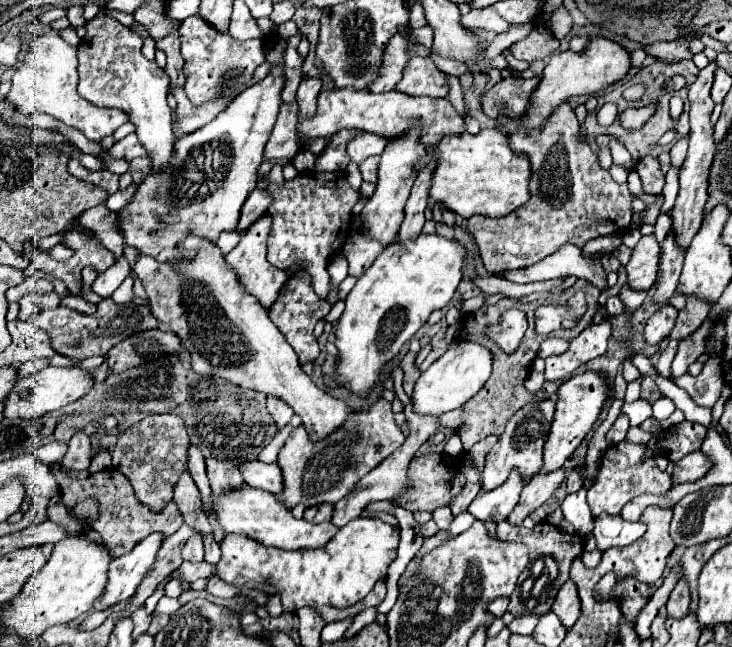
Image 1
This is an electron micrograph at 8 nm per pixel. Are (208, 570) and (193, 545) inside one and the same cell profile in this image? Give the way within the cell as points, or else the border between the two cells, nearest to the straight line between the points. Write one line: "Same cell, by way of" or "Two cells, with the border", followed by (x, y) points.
Two cells, with the border (183, 562), (190, 561), (192, 563), (198, 563), (203, 560)

